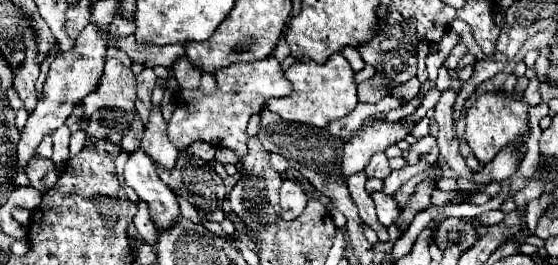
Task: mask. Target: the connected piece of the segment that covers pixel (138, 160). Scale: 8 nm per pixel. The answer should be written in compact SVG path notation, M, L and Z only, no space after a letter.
M137 150L129 156L125 166L125 184L131 186L137 196L149 206L149 214L157 230L173 226L179 216L177 198L169 190L169 186L161 182L155 172L153 160L145 152Z

